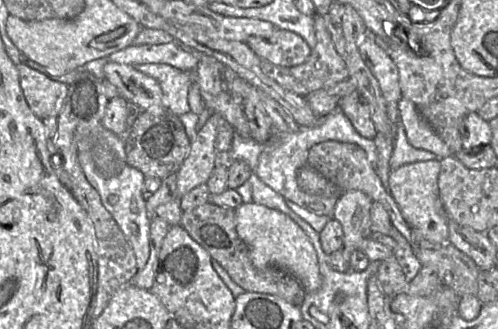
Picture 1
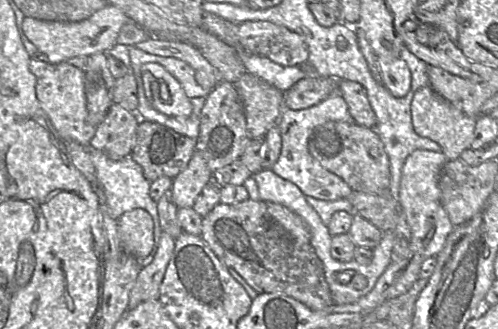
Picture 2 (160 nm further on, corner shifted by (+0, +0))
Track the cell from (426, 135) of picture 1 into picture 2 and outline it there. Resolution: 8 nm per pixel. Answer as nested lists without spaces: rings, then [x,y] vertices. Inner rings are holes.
[[[429,86],[418,89],[414,94],[411,119],[414,131],[419,136],[438,143],[448,160],[460,159],[460,154],[471,147],[477,118],[467,116]]]

